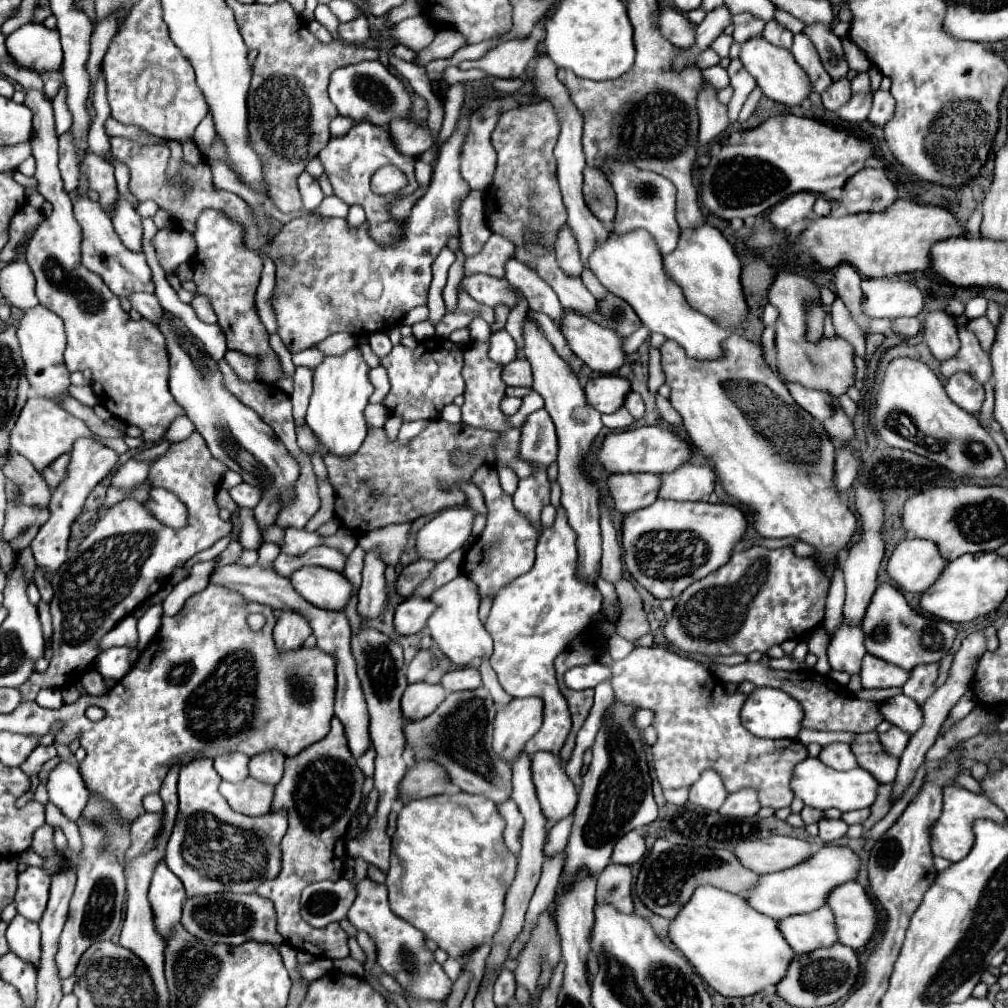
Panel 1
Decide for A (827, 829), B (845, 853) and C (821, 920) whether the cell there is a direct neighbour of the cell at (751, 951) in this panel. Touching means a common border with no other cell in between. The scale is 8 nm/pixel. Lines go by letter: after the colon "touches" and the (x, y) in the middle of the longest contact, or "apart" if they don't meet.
A: apart
B: touches (758, 910)
C: touches (785, 939)

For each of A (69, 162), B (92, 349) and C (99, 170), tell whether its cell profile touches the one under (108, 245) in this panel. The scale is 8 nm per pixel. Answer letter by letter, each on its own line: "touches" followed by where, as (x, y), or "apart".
A: touches (78, 180)
B: touches (81, 255)
C: touches (87, 178)

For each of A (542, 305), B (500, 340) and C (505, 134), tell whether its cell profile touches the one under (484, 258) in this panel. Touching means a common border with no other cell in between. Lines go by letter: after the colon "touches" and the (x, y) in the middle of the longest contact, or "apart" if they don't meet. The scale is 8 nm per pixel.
A: touches (504, 265)
B: apart
C: touches (506, 239)

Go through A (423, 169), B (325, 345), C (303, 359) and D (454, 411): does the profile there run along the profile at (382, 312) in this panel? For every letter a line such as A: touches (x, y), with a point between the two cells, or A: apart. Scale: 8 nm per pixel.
A: touches (430, 178)
B: touches (335, 333)
C: touches (303, 349)
D: apart

